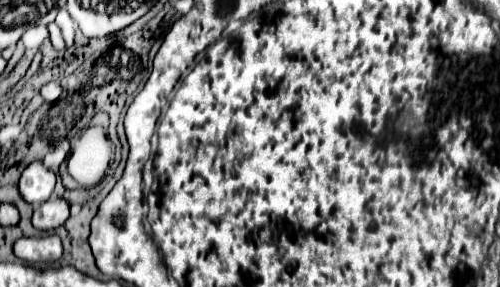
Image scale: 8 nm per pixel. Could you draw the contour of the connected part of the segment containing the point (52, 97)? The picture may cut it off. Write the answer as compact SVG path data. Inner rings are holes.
M51 81L51 83L47 83L47 85L41 87L41 97L43 97L43 101L47 101L47 103L57 101L59 95L61 95L61 85L59 85L57 81Z

